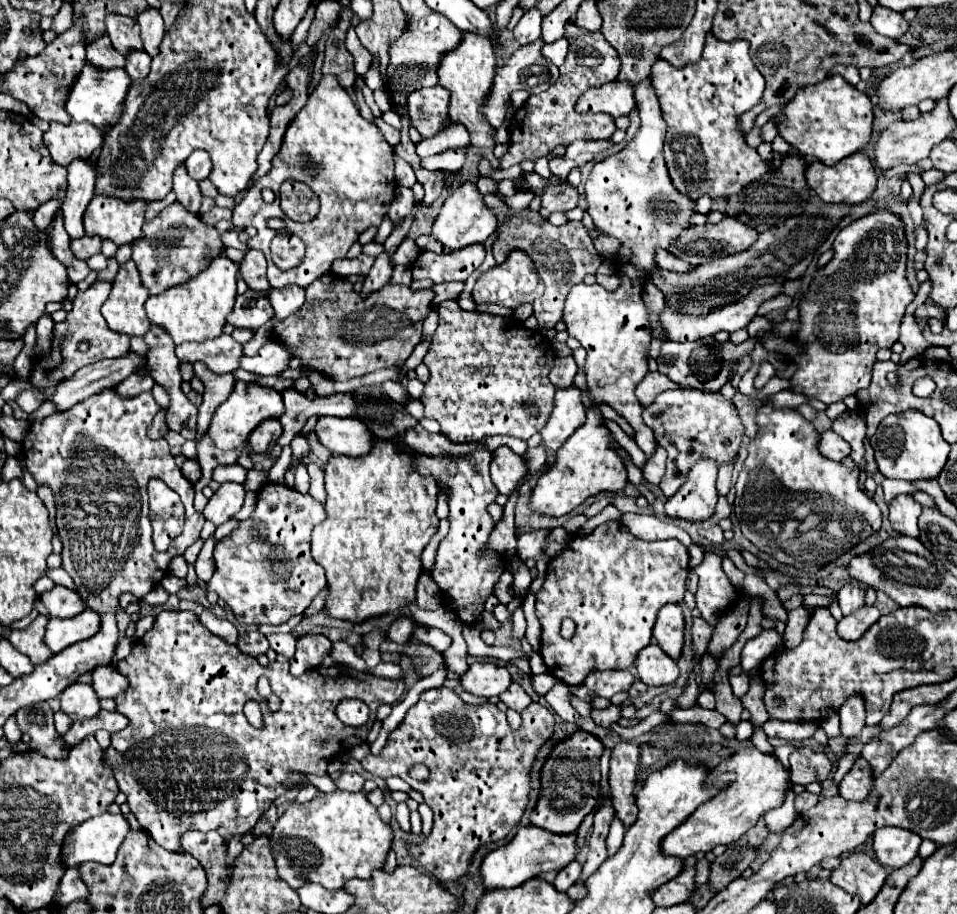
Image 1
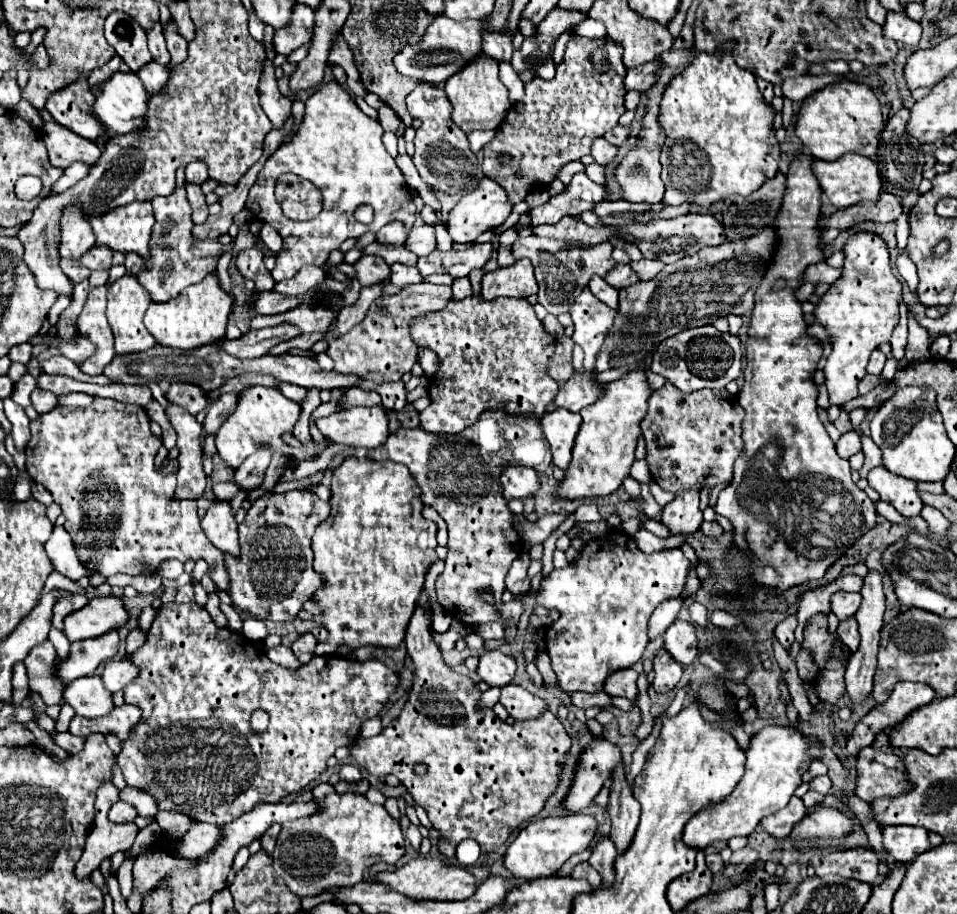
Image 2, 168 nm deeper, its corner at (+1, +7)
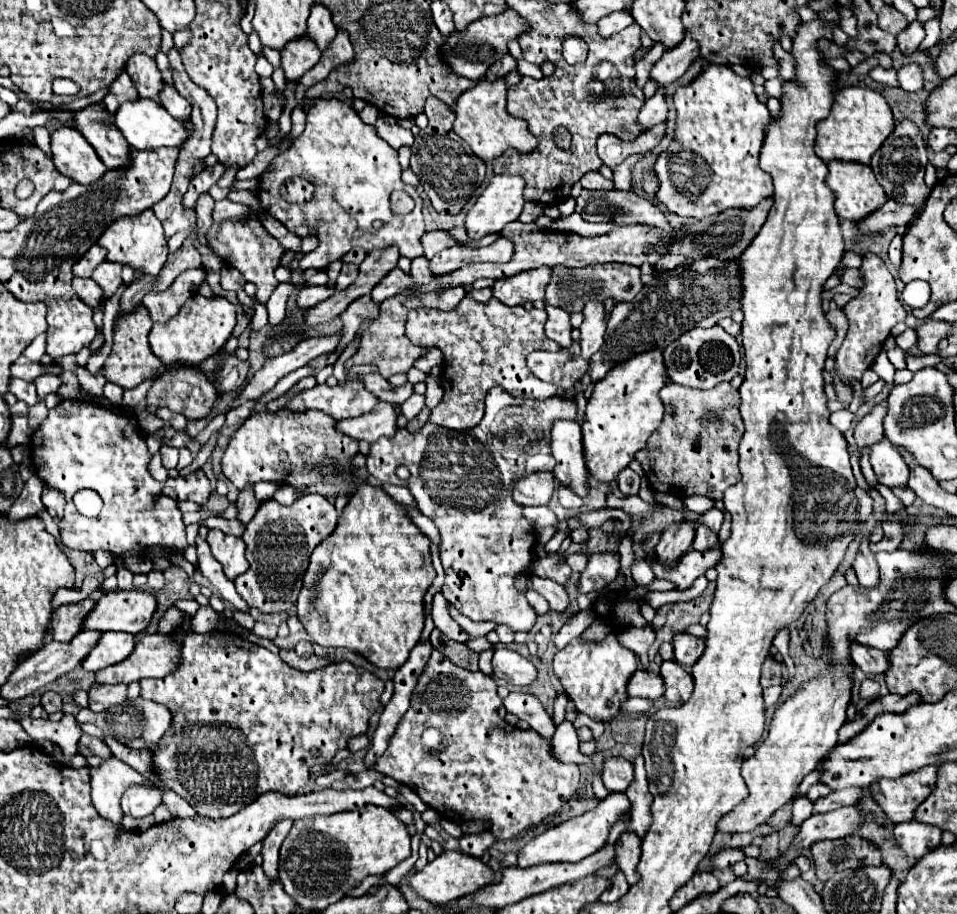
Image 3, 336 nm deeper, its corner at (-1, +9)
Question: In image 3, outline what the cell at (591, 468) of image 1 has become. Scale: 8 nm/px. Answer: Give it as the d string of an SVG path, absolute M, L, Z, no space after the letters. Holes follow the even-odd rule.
M649 350L649 354L637 354L637 358L629 358L617 364L613 370L609 370L609 374L603 380L595 384L591 400L587 404L585 422L581 426L585 458L591 476L597 476L597 480L601 482L613 482L617 474L623 468L627 468L627 464L635 458L635 454L645 448L647 438L653 434L653 430L659 428L663 418L663 402L659 398L659 390L665 386L665 380L669 380L669 376L665 374L661 350Z

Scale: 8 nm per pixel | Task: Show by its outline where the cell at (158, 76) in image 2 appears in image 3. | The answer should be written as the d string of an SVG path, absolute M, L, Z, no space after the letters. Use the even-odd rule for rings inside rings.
M165 84L165 88L161 90L161 102L165 110L173 114L173 118L177 118L179 122L187 122L191 118L191 104L173 86Z

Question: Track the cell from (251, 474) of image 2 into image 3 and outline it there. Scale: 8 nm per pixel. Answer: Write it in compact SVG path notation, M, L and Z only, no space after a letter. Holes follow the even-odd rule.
M251 486L245 488L245 490L241 492L239 500L237 500L237 520L247 526L247 522L249 522L249 520L253 518L253 514L257 512L257 506L259 506L259 502L257 502L255 496L253 496L253 488L251 488Z

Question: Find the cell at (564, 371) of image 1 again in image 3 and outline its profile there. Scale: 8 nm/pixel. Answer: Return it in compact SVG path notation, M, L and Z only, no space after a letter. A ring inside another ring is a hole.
M577 342L559 352L531 352L527 364L537 378L555 384L559 390L571 388L589 370L589 360L581 358Z

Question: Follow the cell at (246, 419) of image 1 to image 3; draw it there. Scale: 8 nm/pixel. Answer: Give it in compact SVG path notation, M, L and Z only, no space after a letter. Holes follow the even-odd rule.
M281 410L249 416L223 454L223 474L239 490L257 482L275 482L277 486L289 484L299 494L319 494L327 500L339 494L353 496L359 486L353 466L353 456L359 454L359 442L333 430L335 424L337 420L317 410L305 414Z

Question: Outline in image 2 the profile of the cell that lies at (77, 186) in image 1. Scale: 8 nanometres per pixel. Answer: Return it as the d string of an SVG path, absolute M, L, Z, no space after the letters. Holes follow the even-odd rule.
M71 204L71 208L63 210L61 216L59 252L65 258L79 258L91 246L95 246L95 236L91 232L91 224L83 216L83 206Z

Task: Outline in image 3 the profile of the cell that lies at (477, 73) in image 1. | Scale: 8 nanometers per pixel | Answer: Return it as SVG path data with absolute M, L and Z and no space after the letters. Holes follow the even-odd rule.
M479 80L475 88L463 92L457 100L457 118L453 124L453 130L457 136L461 136L473 150L477 158L483 162L493 160L501 156L505 150L513 148L519 154L529 154L537 148L537 138L529 132L525 120L511 118L507 112L507 88L503 80L497 82L485 82Z

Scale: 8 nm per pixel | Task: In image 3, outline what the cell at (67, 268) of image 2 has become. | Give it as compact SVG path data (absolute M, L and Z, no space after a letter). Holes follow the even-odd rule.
M73 278L73 290L75 294L91 308L97 310L103 304L103 292L91 278Z

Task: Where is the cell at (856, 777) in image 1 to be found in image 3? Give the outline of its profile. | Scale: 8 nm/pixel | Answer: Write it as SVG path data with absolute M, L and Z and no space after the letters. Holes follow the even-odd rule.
M925 766L899 780L879 780L871 786L871 796L891 822L907 822L913 818L917 806L933 792L937 770L937 766Z

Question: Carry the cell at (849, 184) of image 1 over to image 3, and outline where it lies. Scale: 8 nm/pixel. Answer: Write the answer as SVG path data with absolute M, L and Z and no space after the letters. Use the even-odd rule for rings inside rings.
M829 162L827 184L835 192L835 210L849 222L861 222L875 210L879 210L887 198L885 190L873 178L869 165L853 162Z

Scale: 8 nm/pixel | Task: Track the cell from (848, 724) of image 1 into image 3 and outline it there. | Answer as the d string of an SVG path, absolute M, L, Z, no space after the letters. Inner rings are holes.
M867 538L861 540L861 548L859 548L859 552L853 560L853 570L855 570L855 574L859 578L859 584L863 588L879 584L879 568L877 568L873 552L869 550L869 540Z

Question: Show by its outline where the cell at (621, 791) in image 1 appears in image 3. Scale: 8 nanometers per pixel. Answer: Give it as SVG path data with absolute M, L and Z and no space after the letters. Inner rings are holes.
M623 832L615 848L617 848L617 864L621 872L627 876L629 886L637 884L637 862L641 858L641 840L631 832Z

